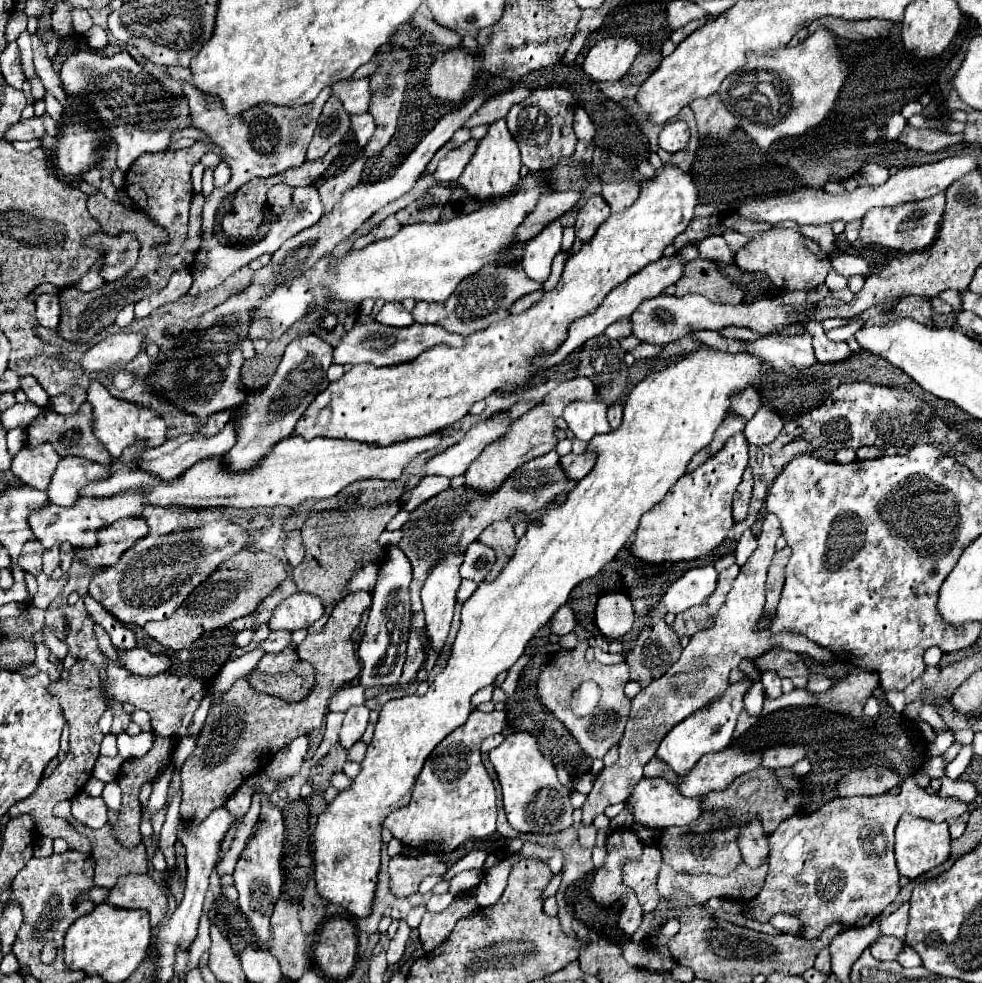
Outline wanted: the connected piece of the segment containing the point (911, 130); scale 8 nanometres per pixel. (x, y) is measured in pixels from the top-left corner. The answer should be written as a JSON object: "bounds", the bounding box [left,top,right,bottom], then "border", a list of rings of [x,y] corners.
{"bounds":[898,125,964,153],"border":[[[906,125],[904,133],[900,135],[898,141],[904,143],[906,147],[910,147],[910,149],[920,149],[920,151],[934,153],[934,151],[946,149],[950,145],[964,143],[964,137],[962,135],[952,135],[952,133],[946,133],[946,131],[938,131],[938,129],[928,129],[928,127],[918,129],[918,127]]]}

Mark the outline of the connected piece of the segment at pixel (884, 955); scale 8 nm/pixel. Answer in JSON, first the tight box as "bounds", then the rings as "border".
{"bounds":[870,937,902,961],"border":[[[882,937],[878,939],[870,951],[872,951],[872,957],[878,959],[878,961],[890,961],[890,959],[896,959],[898,953],[902,949],[902,941],[896,939],[896,937]]]}

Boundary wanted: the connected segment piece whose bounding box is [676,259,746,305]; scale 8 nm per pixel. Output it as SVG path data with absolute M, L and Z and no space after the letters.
M694 259L686 265L684 277L676 283L676 295L704 295L710 301L716 303L742 303L744 299L744 289L730 283L720 271L718 265L714 261L706 261L706 259Z

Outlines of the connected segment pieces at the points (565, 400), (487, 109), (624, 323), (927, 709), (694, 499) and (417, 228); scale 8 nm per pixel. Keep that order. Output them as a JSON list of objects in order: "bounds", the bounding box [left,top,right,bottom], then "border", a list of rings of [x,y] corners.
[{"bounds":[464,377,598,495],"border":[[[576,377],[576,379],[570,379],[570,381],[562,381],[554,391],[550,391],[546,395],[542,405],[538,405],[538,407],[530,409],[526,415],[522,415],[502,441],[492,443],[486,451],[482,451],[474,459],[474,463],[464,473],[464,477],[466,477],[464,485],[470,487],[470,489],[478,489],[484,495],[490,495],[492,491],[496,491],[502,485],[502,481],[506,481],[506,477],[510,477],[510,473],[514,473],[514,469],[518,469],[520,465],[528,463],[534,457],[550,453],[558,443],[558,439],[556,439],[556,431],[558,431],[556,419],[562,417],[562,411],[570,401],[580,401],[580,399],[582,401],[596,401],[598,399],[596,385],[586,377]]]},{"bounds":[466,87,532,127],"border":[[[514,87],[506,93],[500,93],[500,95],[494,95],[490,97],[466,123],[466,127],[476,127],[476,125],[490,125],[498,119],[504,119],[506,113],[510,111],[512,105],[516,105],[518,101],[524,101],[528,95],[532,93],[532,89],[526,89],[526,87]]]},{"bounds":[604,317,632,339],"border":[[[624,317],[616,323],[612,323],[610,327],[606,327],[604,331],[608,335],[609,339],[622,339],[622,337],[630,337],[632,335],[632,325],[630,325],[630,319]]]},{"bounds":[916,703,948,731],"border":[[[924,703],[924,705],[922,705],[922,709],[920,709],[916,721],[924,721],[924,723],[932,725],[932,727],[938,729],[938,731],[946,731],[946,729],[948,729],[946,723],[942,721],[940,713],[938,713],[938,711],[934,709],[934,705],[930,705],[930,703]]]},{"bounds":[632,433,748,563],"border":[[[736,433],[714,457],[710,457],[694,473],[686,473],[684,477],[680,477],[676,485],[666,493],[662,503],[654,505],[642,517],[644,521],[640,521],[632,543],[634,557],[644,559],[646,563],[688,561],[708,555],[712,549],[716,549],[734,525],[732,497],[736,493],[736,487],[740,485],[746,465],[748,443],[742,433]]]},{"bounds":[248,173,552,339],"border":[[[528,173],[522,181],[518,191],[504,201],[488,203],[482,205],[480,209],[464,215],[464,217],[456,217],[452,221],[446,223],[416,223],[416,225],[406,225],[402,227],[394,237],[390,239],[382,239],[376,243],[370,243],[366,249],[352,249],[346,257],[338,259],[334,263],[332,257],[324,257],[320,259],[310,271],[306,271],[304,275],[292,279],[292,283],[288,285],[280,285],[274,289],[274,293],[266,299],[262,299],[258,311],[254,311],[254,317],[250,321],[250,333],[248,339],[256,339],[256,337],[264,337],[264,339],[278,339],[292,323],[296,323],[300,317],[304,317],[308,311],[312,311],[316,305],[322,305],[328,297],[334,301],[342,301],[342,303],[362,303],[364,299],[372,297],[372,299],[384,299],[384,301],[402,301],[402,299],[414,299],[414,301],[446,301],[454,289],[458,287],[458,283],[474,273],[478,273],[478,269],[486,267],[488,263],[494,263],[498,253],[512,247],[516,243],[516,233],[518,233],[518,225],[522,225],[522,221],[534,211],[538,197],[542,197],[544,193],[552,191],[550,181],[544,173]]]}]

